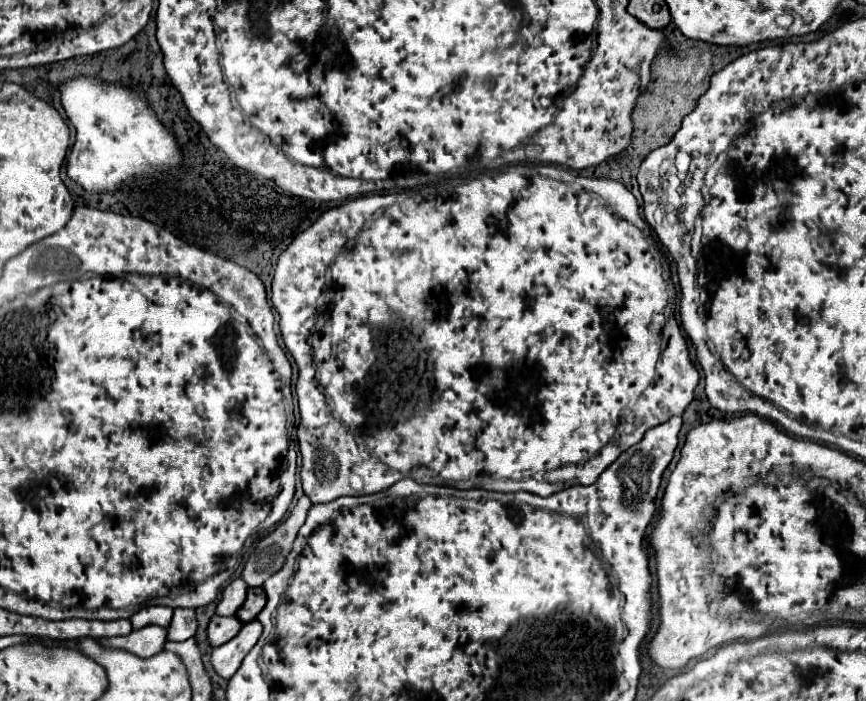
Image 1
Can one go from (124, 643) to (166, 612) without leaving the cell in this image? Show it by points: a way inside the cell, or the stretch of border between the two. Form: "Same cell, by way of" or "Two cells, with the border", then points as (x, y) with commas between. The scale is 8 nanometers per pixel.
Two cells, with the border (133, 630), (138, 630), (142, 627), (147, 627), (148, 625), (159, 625), (160, 627), (167, 628)

